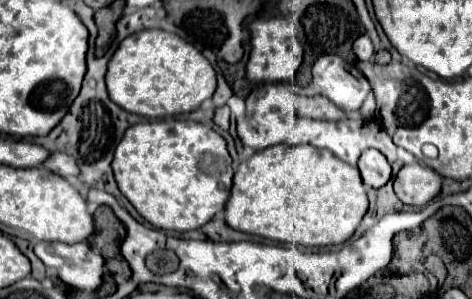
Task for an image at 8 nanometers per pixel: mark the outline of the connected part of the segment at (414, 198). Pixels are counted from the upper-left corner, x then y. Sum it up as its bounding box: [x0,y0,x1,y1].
[393,165,441,205]

